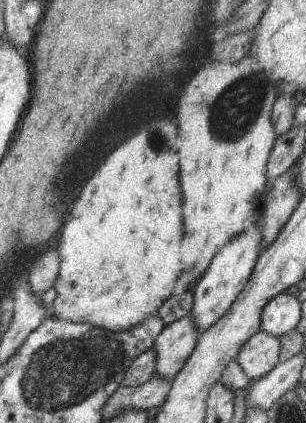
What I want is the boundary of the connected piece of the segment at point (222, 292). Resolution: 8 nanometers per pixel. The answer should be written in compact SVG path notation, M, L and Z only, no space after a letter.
M258 220L250 230L226 243L223 249L212 259L210 266L197 282L193 294L193 305L188 315L192 317L200 336L225 316L232 303L238 298L240 291L244 290L261 252L259 248L260 229L261 220Z

